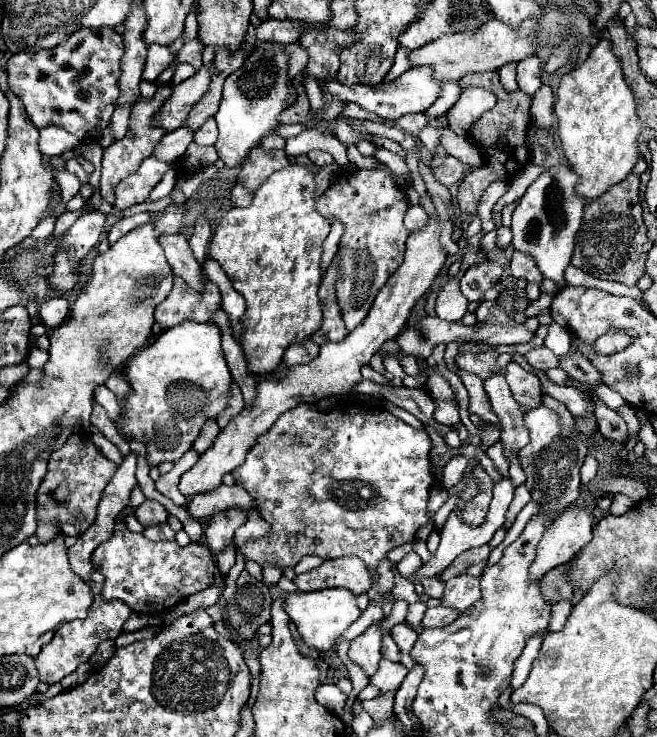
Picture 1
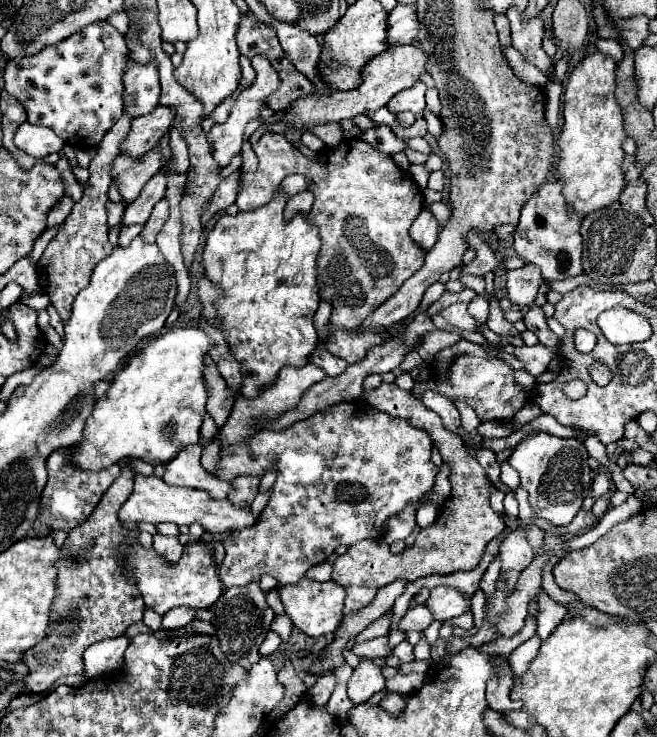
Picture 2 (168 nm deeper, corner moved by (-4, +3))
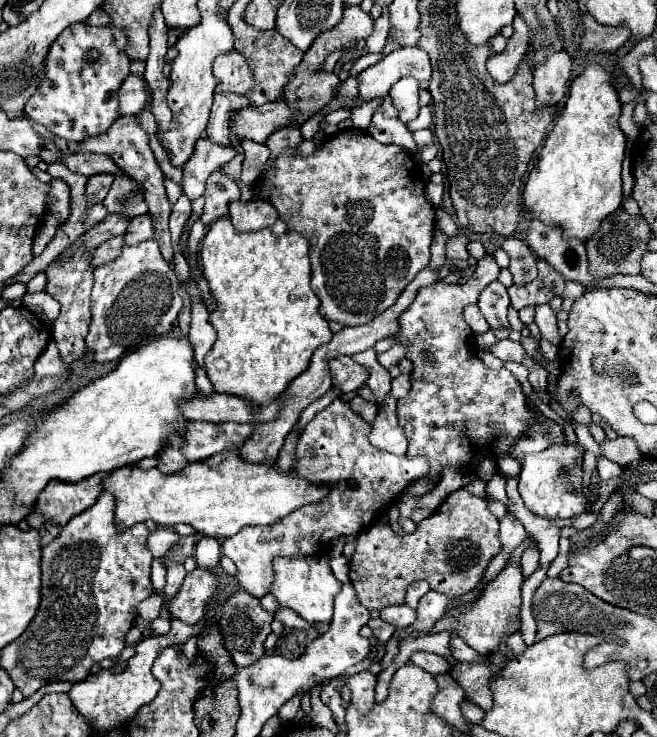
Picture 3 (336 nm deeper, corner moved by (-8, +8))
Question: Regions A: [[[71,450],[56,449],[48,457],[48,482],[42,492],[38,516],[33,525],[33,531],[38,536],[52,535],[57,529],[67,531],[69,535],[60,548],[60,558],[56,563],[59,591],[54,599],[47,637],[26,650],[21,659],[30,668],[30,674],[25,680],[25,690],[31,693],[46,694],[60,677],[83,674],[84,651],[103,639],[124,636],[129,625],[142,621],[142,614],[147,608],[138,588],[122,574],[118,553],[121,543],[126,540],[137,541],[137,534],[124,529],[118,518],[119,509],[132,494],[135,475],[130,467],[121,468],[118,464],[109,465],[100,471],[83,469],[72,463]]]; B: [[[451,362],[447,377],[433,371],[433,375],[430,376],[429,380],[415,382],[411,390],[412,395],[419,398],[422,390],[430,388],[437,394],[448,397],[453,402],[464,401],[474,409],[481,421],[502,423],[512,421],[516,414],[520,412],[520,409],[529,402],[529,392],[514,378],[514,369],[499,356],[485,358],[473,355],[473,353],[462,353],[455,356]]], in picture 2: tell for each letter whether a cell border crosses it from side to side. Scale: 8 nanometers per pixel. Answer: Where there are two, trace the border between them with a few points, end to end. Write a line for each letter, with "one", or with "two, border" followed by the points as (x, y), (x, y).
A: two, border (121, 468), (120, 473), (107, 487), (89, 515), (80, 524), (68, 531)
B: one

